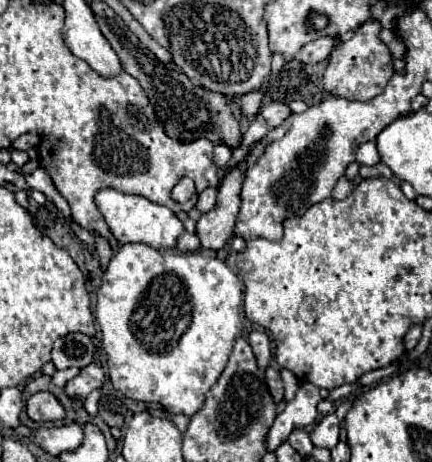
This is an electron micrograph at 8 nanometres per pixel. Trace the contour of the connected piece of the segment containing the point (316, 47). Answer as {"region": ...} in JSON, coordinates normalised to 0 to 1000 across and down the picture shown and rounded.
{"region":[[[736,82],[727,91],[713,91],[685,121],[681,130],[690,134],[704,134],[704,139],[736,139],[745,130],[755,130],[764,121],[773,104],[773,82]]]}

